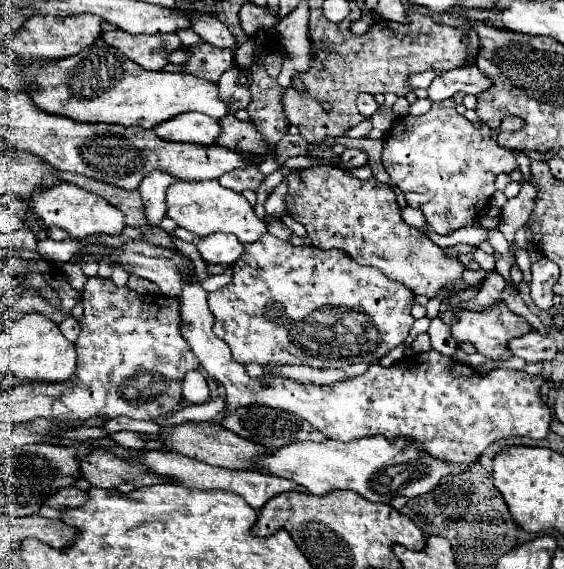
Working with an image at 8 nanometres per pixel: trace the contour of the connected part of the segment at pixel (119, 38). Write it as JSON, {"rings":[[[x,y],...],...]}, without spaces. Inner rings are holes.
{"rings":[[[113,30],[113,32],[103,32],[101,38],[109,46],[123,52],[127,58],[141,64],[145,70],[161,70],[167,64],[167,56],[173,50],[181,48],[181,40],[176,34],[135,36],[123,30]]]}

